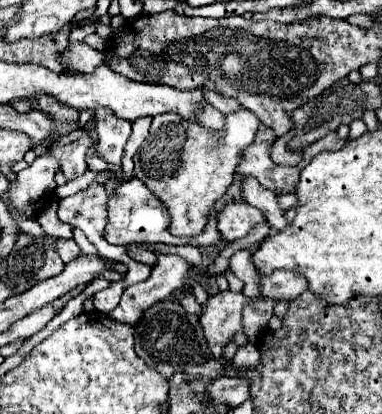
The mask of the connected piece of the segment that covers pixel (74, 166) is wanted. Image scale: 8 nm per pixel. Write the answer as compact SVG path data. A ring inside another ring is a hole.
M83 133L77 141L67 143L67 145L53 145L51 151L55 153L57 161L61 163L61 171L65 173L67 179L77 179L87 171L85 163L85 153L93 145L93 135Z

